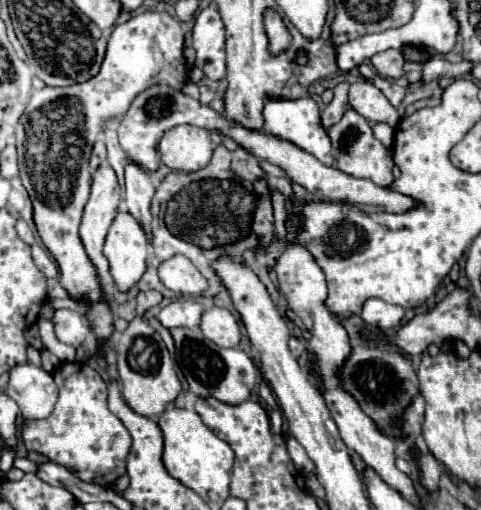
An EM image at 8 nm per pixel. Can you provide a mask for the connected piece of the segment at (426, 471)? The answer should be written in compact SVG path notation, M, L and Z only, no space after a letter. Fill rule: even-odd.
M421 454L421 456L417 458L417 464L419 464L419 468L421 468L421 478L423 478L425 488L431 490L431 492L435 492L437 486L439 486L439 478L441 478L441 474L443 474L443 466L441 466L431 454L427 454L427 456Z

